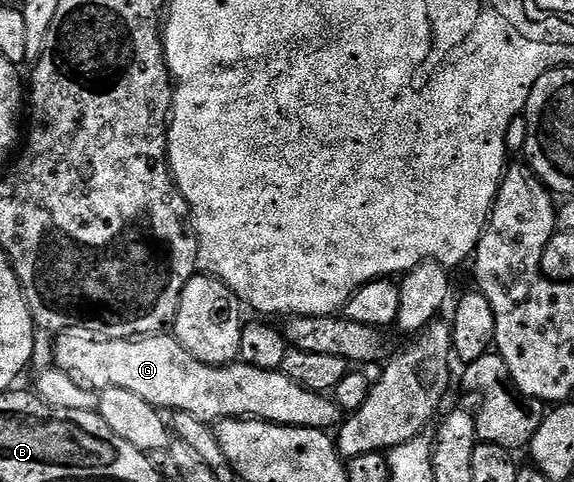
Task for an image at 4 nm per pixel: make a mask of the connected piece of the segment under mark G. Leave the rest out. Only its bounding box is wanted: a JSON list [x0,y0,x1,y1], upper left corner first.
[54,333,342,432]

